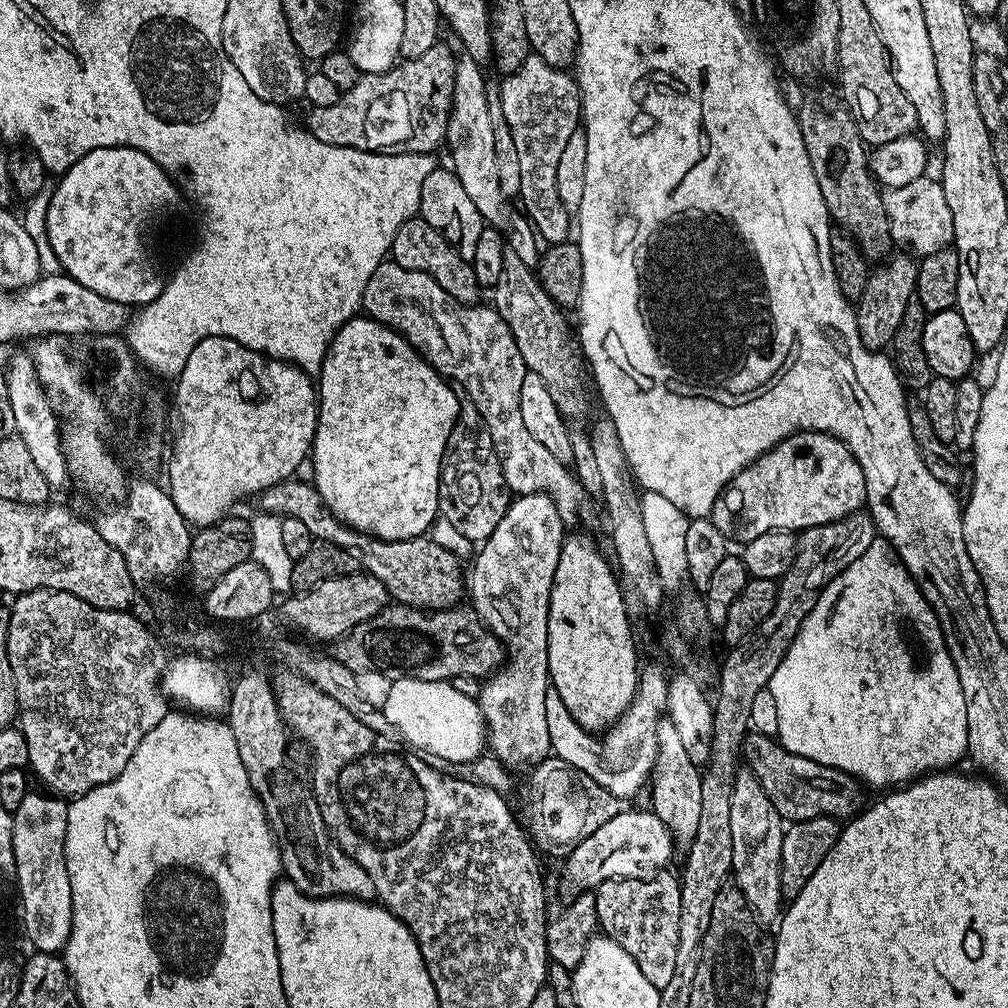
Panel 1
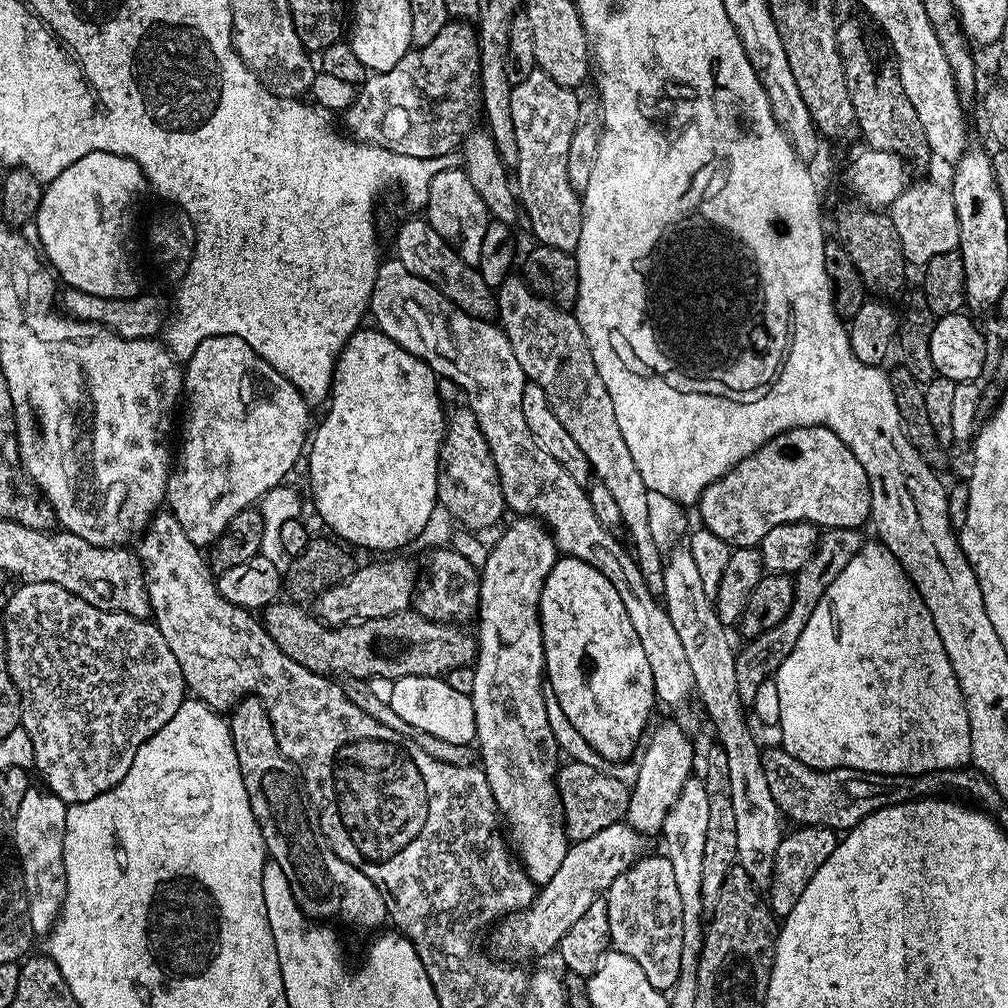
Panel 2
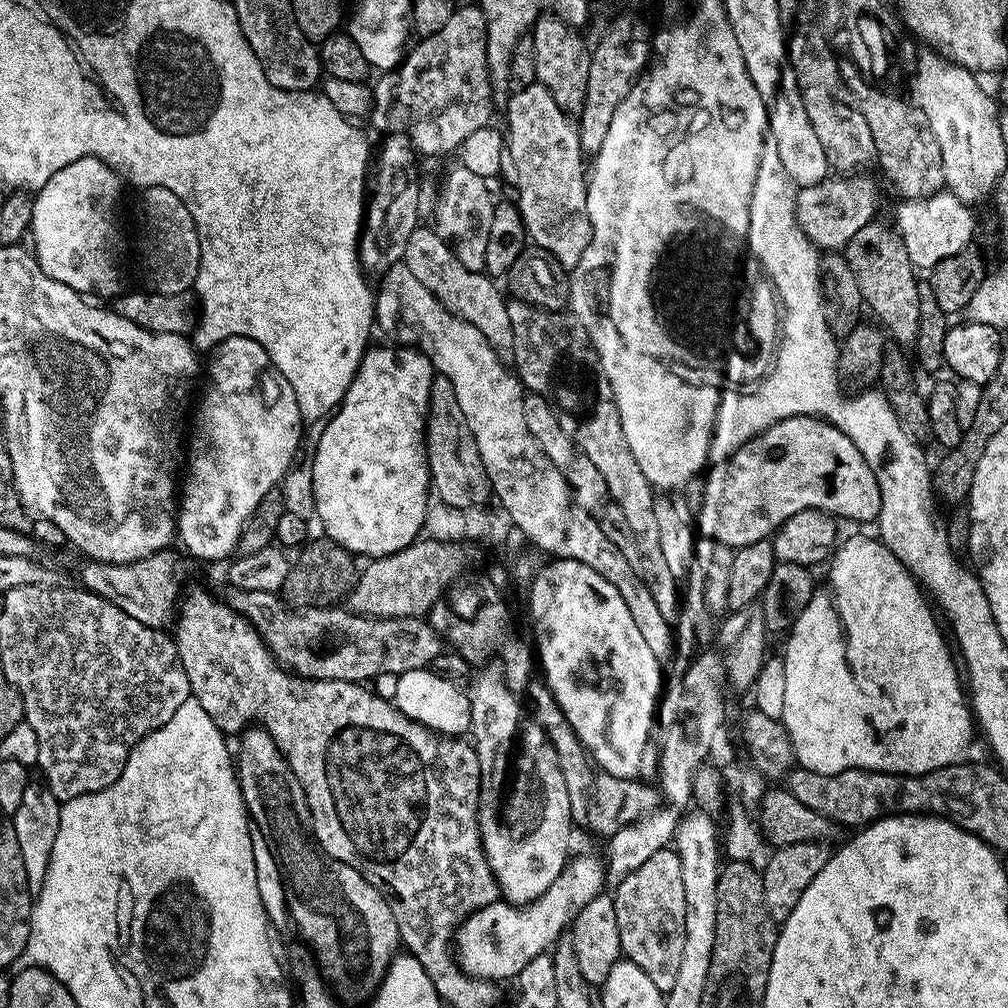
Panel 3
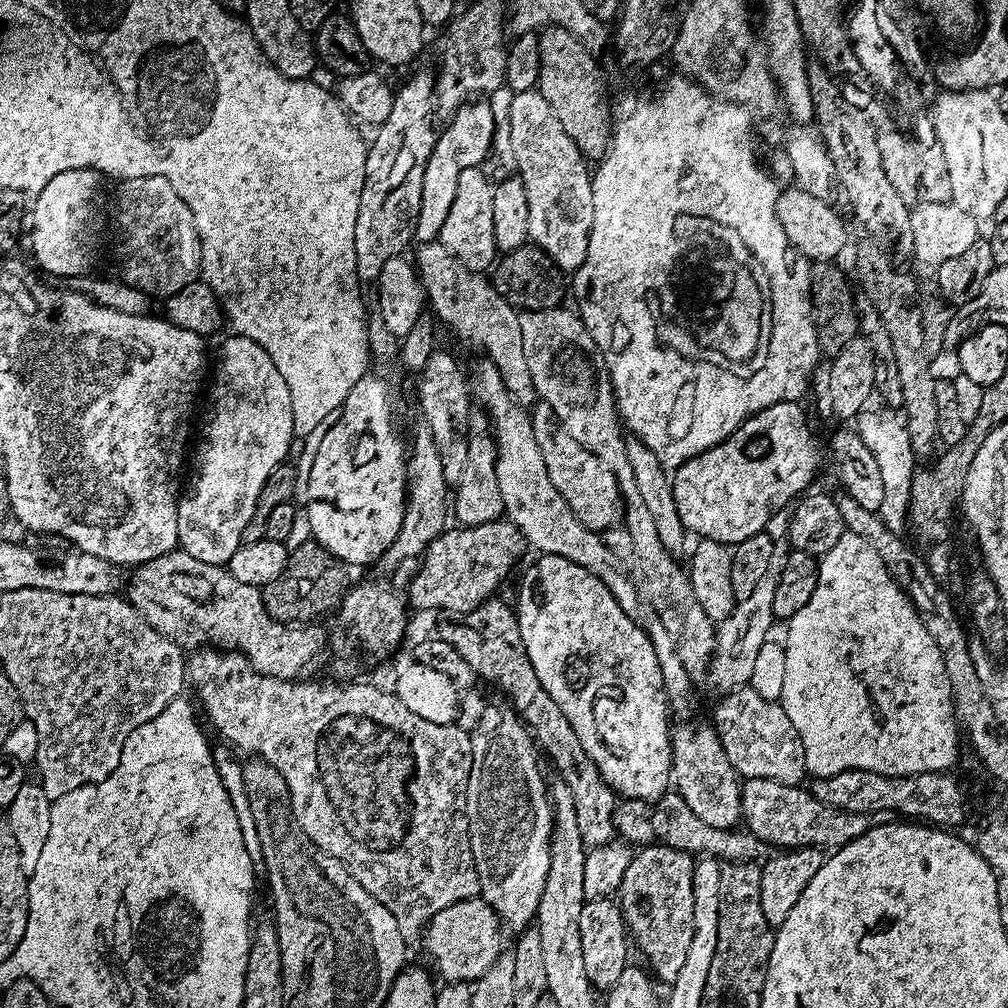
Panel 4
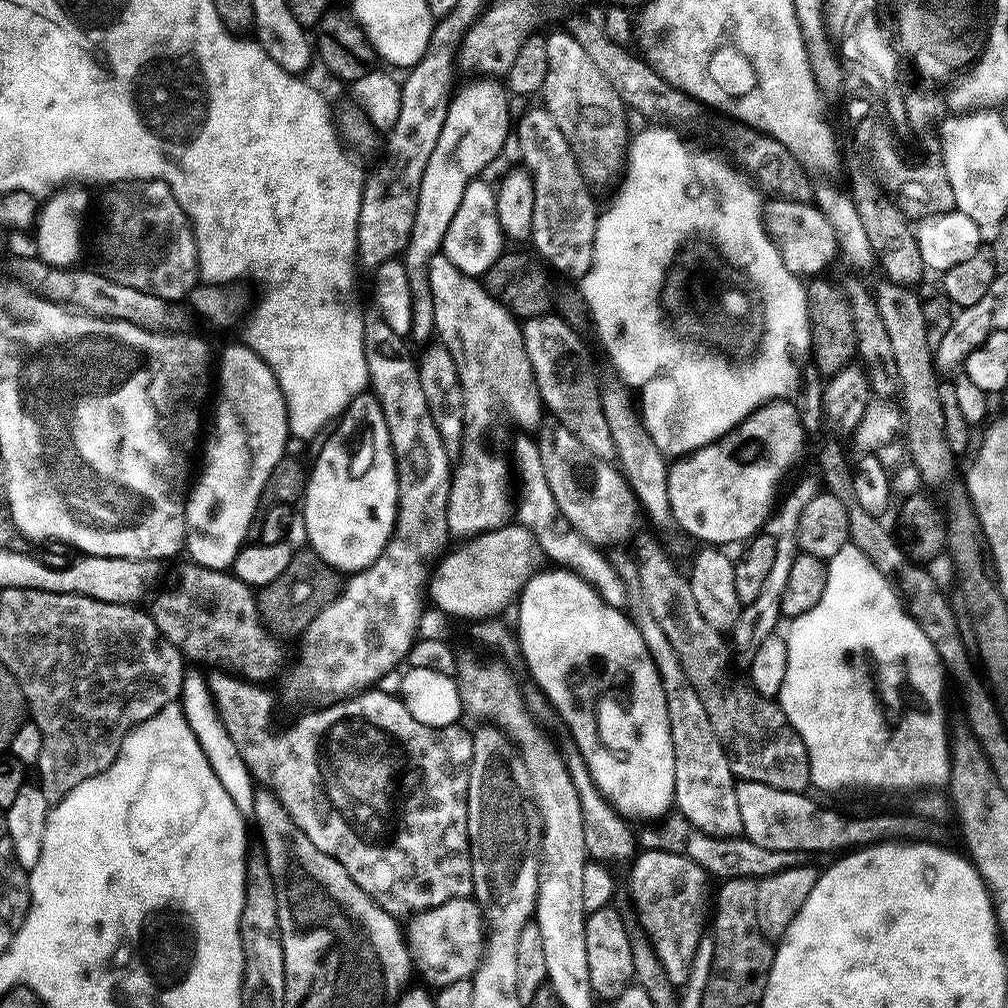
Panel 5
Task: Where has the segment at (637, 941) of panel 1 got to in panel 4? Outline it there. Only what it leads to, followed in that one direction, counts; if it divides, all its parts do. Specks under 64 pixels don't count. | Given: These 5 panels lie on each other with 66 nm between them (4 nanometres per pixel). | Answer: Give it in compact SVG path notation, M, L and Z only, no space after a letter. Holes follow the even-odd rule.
M657 842L641 847L633 855L632 862L621 880L618 891L618 903L624 915L624 923L631 939L640 947L642 955L648 959L647 967L656 971L657 981L665 980L671 986L685 965L686 954L689 953L690 942L694 936L694 860L687 852L672 849L668 844Z

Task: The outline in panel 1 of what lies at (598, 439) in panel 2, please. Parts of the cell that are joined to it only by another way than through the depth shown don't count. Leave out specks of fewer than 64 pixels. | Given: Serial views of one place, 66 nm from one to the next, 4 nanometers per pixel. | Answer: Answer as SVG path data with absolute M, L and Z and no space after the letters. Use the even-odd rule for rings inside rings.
M505 251L502 258L502 270L499 271L498 282L490 289L491 307L510 326L510 334L514 334L514 342L518 342L518 354L522 354L522 362L527 371L538 374L542 382L546 382L546 390L550 390L550 398L554 398L554 406L558 406L560 413L569 421L575 422L579 416L588 412L588 388L584 385L586 380L586 364L574 343L574 336L568 333L568 324L564 321L562 310L546 294L546 290L540 285L537 273L514 251Z

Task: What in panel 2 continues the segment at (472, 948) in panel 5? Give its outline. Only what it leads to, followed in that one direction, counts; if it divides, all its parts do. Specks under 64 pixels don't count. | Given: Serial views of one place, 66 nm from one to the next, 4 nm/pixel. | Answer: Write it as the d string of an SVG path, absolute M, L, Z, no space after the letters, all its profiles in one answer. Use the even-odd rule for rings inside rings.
M619 822L606 826L592 838L573 843L566 858L562 858L562 866L558 866L554 878L550 878L550 882L543 884L535 893L532 903L499 923L495 955L505 956L500 958L508 961L520 960L523 956L544 956L551 948L553 951L574 922L590 908L590 904L607 893L614 878L636 863L641 855L640 841L642 836L639 832L626 822Z

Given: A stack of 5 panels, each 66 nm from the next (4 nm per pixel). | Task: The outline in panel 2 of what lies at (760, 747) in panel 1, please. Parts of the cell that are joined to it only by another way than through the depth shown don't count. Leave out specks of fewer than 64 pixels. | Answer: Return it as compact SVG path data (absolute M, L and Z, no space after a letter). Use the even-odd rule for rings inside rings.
M776 746L773 752L765 751L762 759L770 798L774 798L781 813L787 819L789 816L796 826L847 830L872 812L895 804L915 802L929 794L968 792L967 799L977 800L972 802L984 810L992 810L995 804L1001 803L1000 794L988 777L967 767L948 768L945 772L924 772L921 776L882 776L853 768L811 768L798 762L798 758L780 746Z

